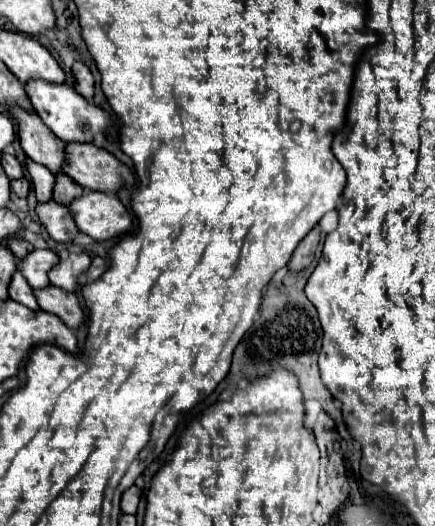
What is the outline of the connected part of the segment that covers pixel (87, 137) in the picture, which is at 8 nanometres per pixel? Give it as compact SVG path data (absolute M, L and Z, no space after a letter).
M29 80L25 84L25 92L31 100L31 106L39 114L39 118L63 140L63 142L91 142L97 132L103 132L111 120L109 114L99 106L89 104L81 94L77 94L71 86L45 82L45 80Z

